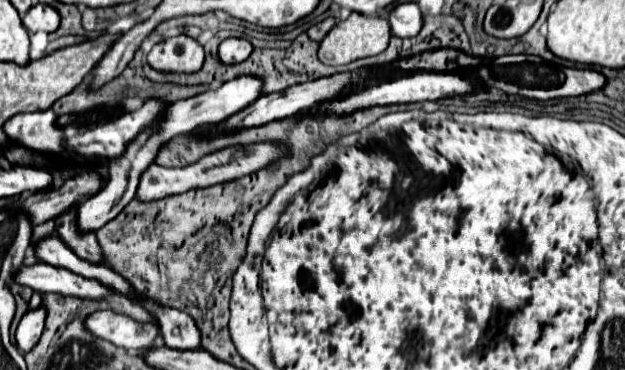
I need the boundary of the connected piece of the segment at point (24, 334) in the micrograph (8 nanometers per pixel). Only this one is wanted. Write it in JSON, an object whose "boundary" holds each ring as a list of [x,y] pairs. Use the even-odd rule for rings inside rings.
{"boundary":[[[42,307],[34,309],[34,311],[28,311],[18,329],[16,329],[16,343],[18,343],[18,349],[28,353],[34,349],[34,345],[38,343],[40,335],[42,335],[42,329],[44,329],[44,317],[46,317],[46,311],[42,311]]]}

